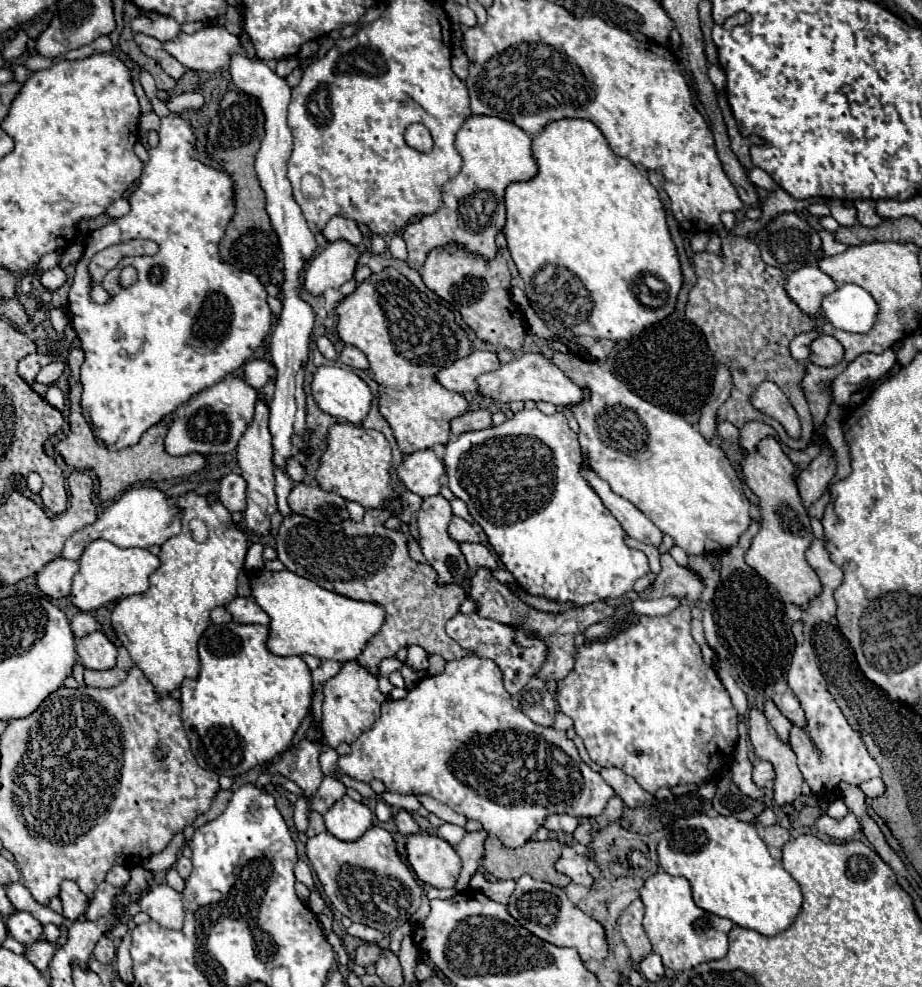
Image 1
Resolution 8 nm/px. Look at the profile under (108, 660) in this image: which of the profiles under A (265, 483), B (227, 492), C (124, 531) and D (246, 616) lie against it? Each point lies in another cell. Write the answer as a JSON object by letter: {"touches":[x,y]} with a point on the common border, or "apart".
{"A":"apart","B":"apart","C":"apart","D":"apart"}

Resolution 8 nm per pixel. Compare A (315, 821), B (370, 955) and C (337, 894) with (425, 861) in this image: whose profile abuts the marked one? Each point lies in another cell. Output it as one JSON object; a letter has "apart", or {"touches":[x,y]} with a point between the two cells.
{"A":"apart","B":"apart","C":{"touches":[414,873]}}

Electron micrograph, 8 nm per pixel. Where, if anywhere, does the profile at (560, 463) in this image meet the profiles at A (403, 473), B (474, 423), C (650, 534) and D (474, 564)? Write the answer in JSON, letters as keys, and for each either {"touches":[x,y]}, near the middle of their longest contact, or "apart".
{"A":{"touches":[444,468]},"B":{"touches":[471,430]},"C":{"touches":[601,500]},"D":{"touches":[494,554]}}

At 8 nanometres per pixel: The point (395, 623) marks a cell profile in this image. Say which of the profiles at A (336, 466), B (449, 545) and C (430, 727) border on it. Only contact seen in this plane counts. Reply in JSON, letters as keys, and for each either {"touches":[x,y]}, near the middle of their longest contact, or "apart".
{"A":{"touches":[387,506]},"B":{"touches":[438,576]},"C":{"touches":[458,658]}}

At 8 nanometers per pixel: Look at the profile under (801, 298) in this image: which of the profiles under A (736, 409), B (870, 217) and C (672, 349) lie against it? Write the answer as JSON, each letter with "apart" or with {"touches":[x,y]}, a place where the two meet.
{"A":{"touches":[794,301]},"B":"apart","C":"apart"}

